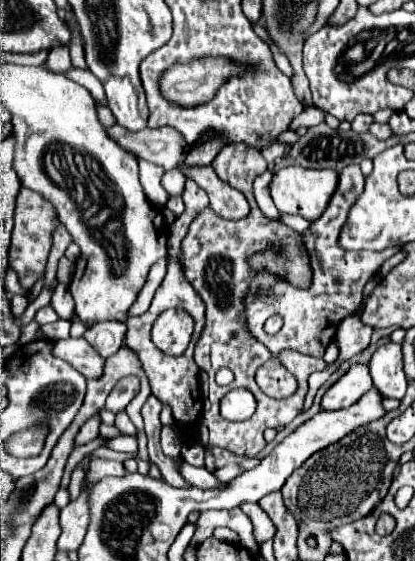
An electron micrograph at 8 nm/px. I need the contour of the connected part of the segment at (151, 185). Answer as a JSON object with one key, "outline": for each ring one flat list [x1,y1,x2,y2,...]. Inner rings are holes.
{"outline":[[139,160,139,178,141,178,141,186,149,198,149,202,165,208,169,194,163,190,161,186,161,176,163,176,163,168,145,160]]}

